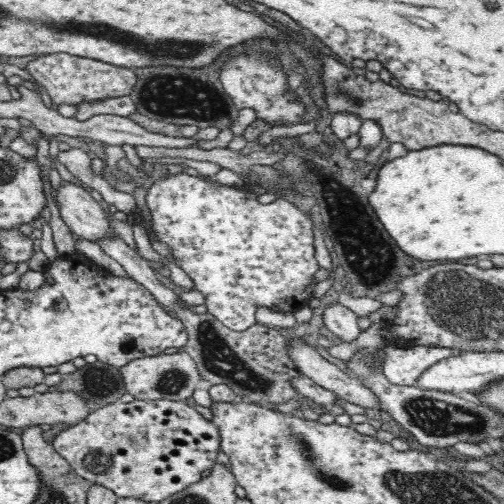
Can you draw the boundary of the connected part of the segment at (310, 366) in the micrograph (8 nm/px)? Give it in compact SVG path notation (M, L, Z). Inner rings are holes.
M300 338L292 339L289 346L289 355L304 376L334 392L343 402L357 404L365 409L382 409L378 397L363 380L338 369L329 357L302 342Z

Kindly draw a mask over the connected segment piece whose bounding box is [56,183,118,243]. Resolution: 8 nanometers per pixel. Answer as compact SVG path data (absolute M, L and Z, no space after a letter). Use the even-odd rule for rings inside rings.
M66 183L58 188L56 202L64 222L76 237L95 243L118 237L107 219L106 206L92 199L84 188Z

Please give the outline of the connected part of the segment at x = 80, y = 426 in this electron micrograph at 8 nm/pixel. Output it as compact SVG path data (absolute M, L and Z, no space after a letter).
M134 399L128 403L118 400L98 408L83 421L62 430L51 443L75 472L91 484L105 486L118 497L140 498L146 503L160 503L190 484L202 480L202 472L210 470L216 462L221 436L219 427L213 421L203 418L194 407L188 406L184 401Z

